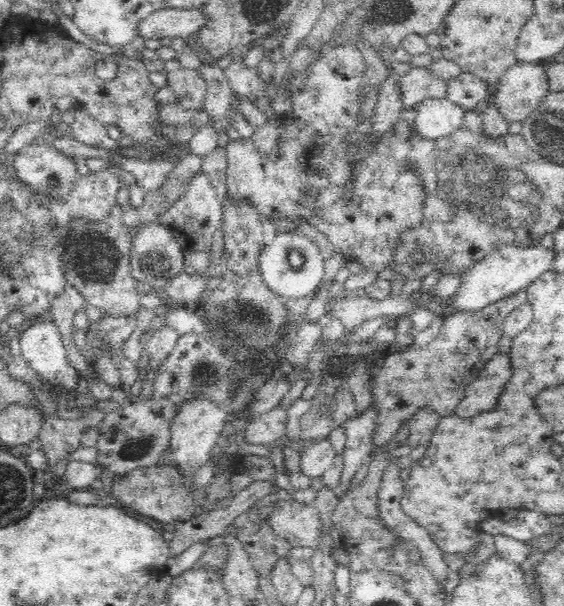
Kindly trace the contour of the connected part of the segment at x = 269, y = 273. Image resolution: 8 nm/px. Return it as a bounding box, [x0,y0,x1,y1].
[259,232,325,299]

